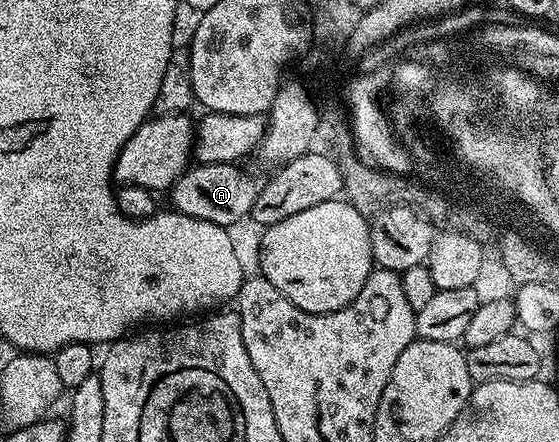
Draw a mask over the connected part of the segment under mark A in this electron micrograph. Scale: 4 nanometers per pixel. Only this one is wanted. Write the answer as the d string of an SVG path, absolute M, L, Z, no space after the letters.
M196 163L189 166L182 177L171 187L172 195L171 210L177 211L180 215L194 217L202 221L210 221L214 225L228 229L231 223L236 223L239 219L247 220L252 214L254 201L258 201L258 193L262 186L261 180L255 179L248 171L243 171L243 166L234 163Z

